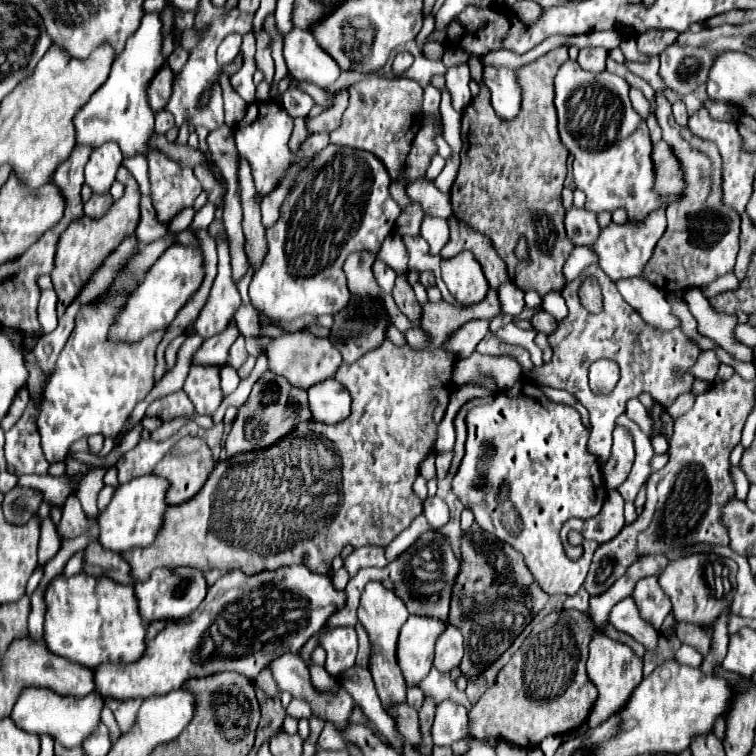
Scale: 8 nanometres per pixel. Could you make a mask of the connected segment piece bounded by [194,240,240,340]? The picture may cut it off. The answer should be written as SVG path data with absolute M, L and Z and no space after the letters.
M218 240L216 244L218 244L218 276L214 280L206 306L202 308L198 320L194 322L194 334L198 334L204 340L226 330L230 318L240 306L240 294L232 280L228 244L224 240Z

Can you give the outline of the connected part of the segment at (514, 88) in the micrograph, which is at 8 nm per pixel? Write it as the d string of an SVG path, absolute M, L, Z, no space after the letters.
M484 68L484 84L492 94L492 108L500 120L514 120L520 112L520 86L516 82L516 72L510 68Z

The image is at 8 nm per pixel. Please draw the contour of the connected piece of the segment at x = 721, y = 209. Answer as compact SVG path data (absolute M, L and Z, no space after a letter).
M664 92L654 96L656 120L662 128L664 140L672 146L684 172L684 192L670 202L666 216L668 228L658 240L652 258L642 270L642 278L666 292L680 292L686 288L702 288L716 278L734 270L738 254L740 216L722 204L720 192L720 154L708 140L700 140L686 126L678 126L672 116L672 106Z

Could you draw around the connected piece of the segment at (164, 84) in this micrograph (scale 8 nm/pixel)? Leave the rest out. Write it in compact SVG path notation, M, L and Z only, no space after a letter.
M164 64L164 68L160 68L154 76L154 80L150 80L150 84L146 86L146 96L148 96L148 102L150 102L150 108L154 112L158 110L164 110L166 106L166 100L172 92L172 80L174 80L174 74L170 70L168 64Z

